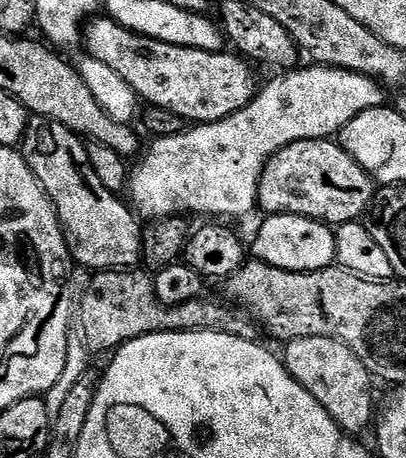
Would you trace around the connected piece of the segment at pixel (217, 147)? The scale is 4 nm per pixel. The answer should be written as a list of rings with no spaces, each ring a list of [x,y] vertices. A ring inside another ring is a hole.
[[[315,63],[312,66],[312,69],[296,67],[279,75],[264,89],[262,86],[246,107],[225,119],[196,124],[175,137],[155,137],[147,154],[146,149],[142,154],[143,162],[129,173],[129,197],[133,205],[135,200],[138,216],[153,222],[187,213],[208,213],[211,219],[231,219],[227,217],[243,217],[256,212],[263,172],[277,151],[289,147],[289,143],[334,138],[342,134],[343,128],[357,119],[357,115],[384,108],[385,90],[372,77],[330,65]]]

